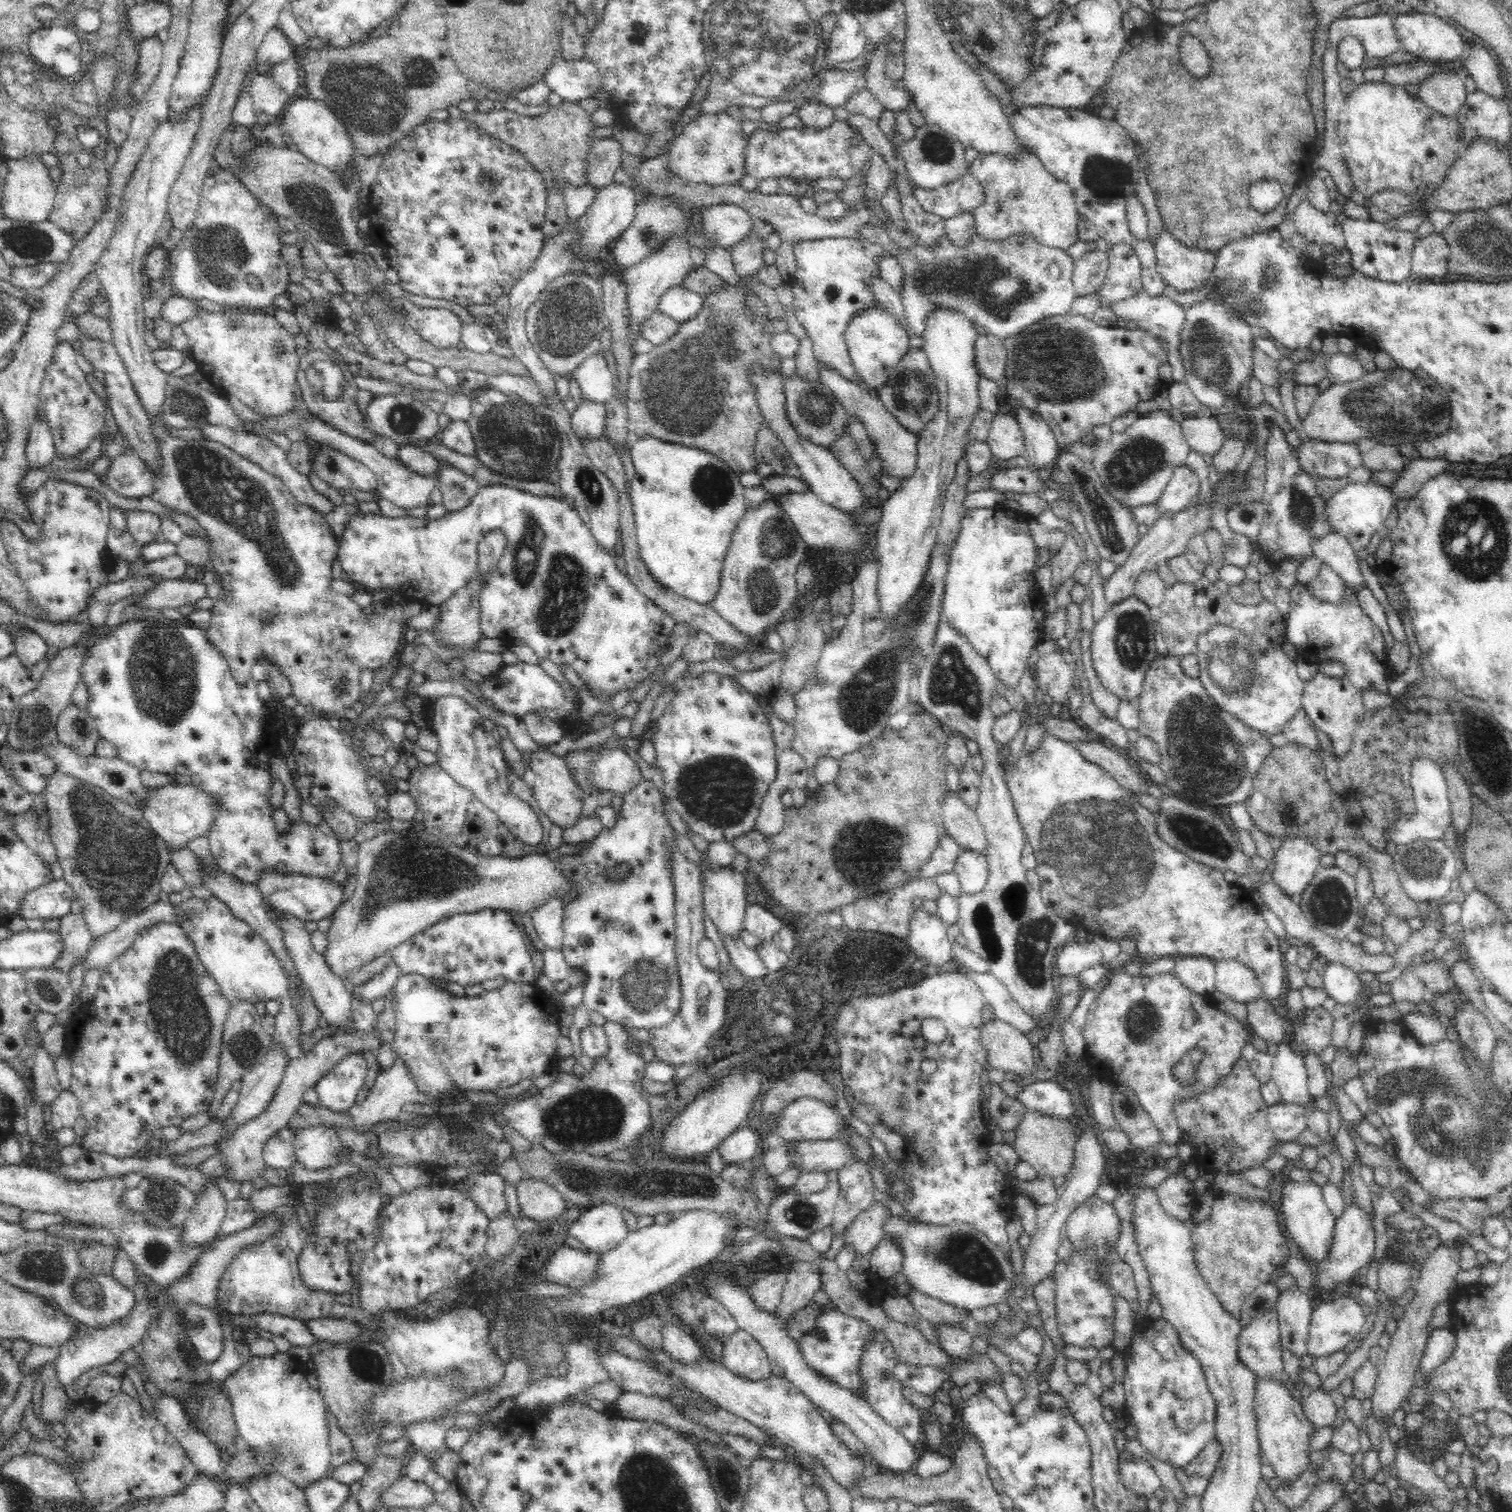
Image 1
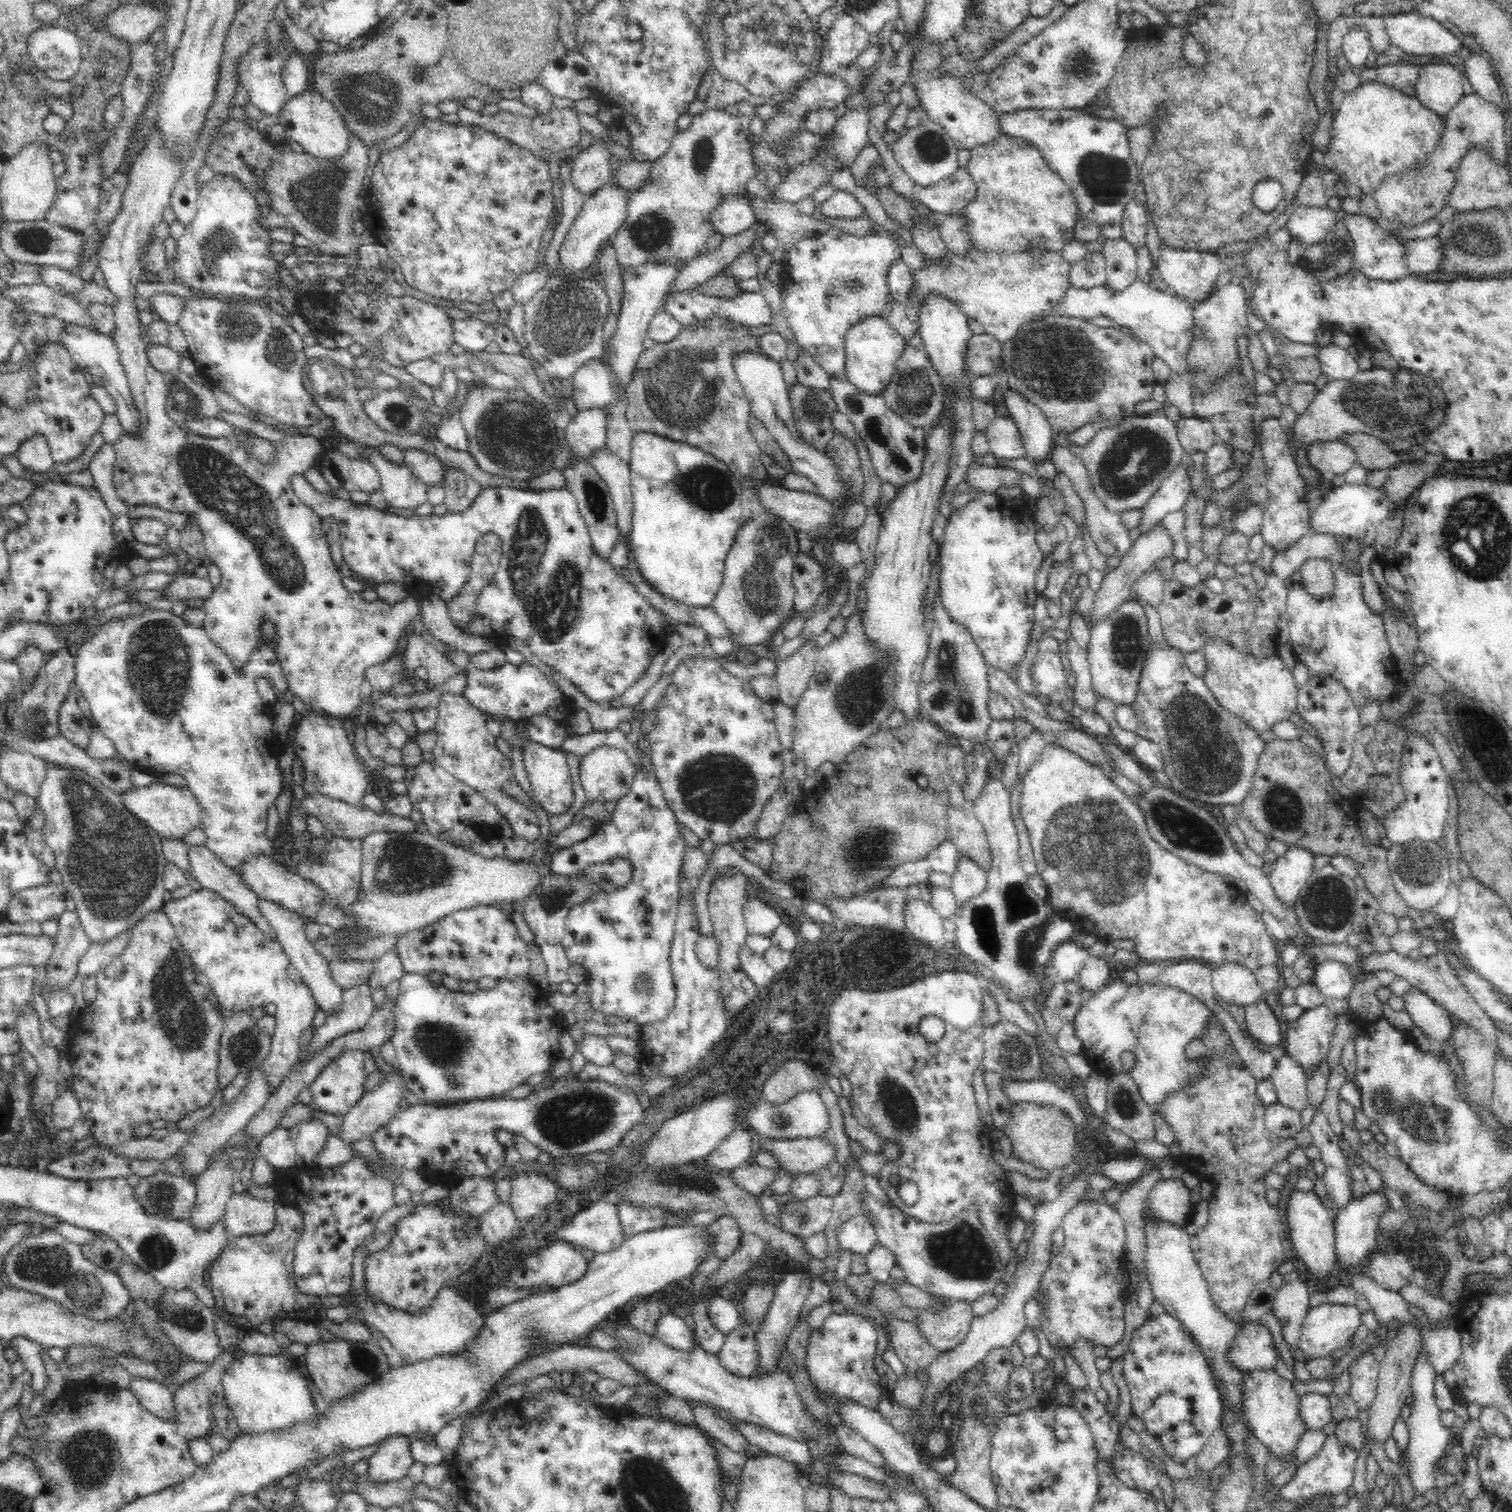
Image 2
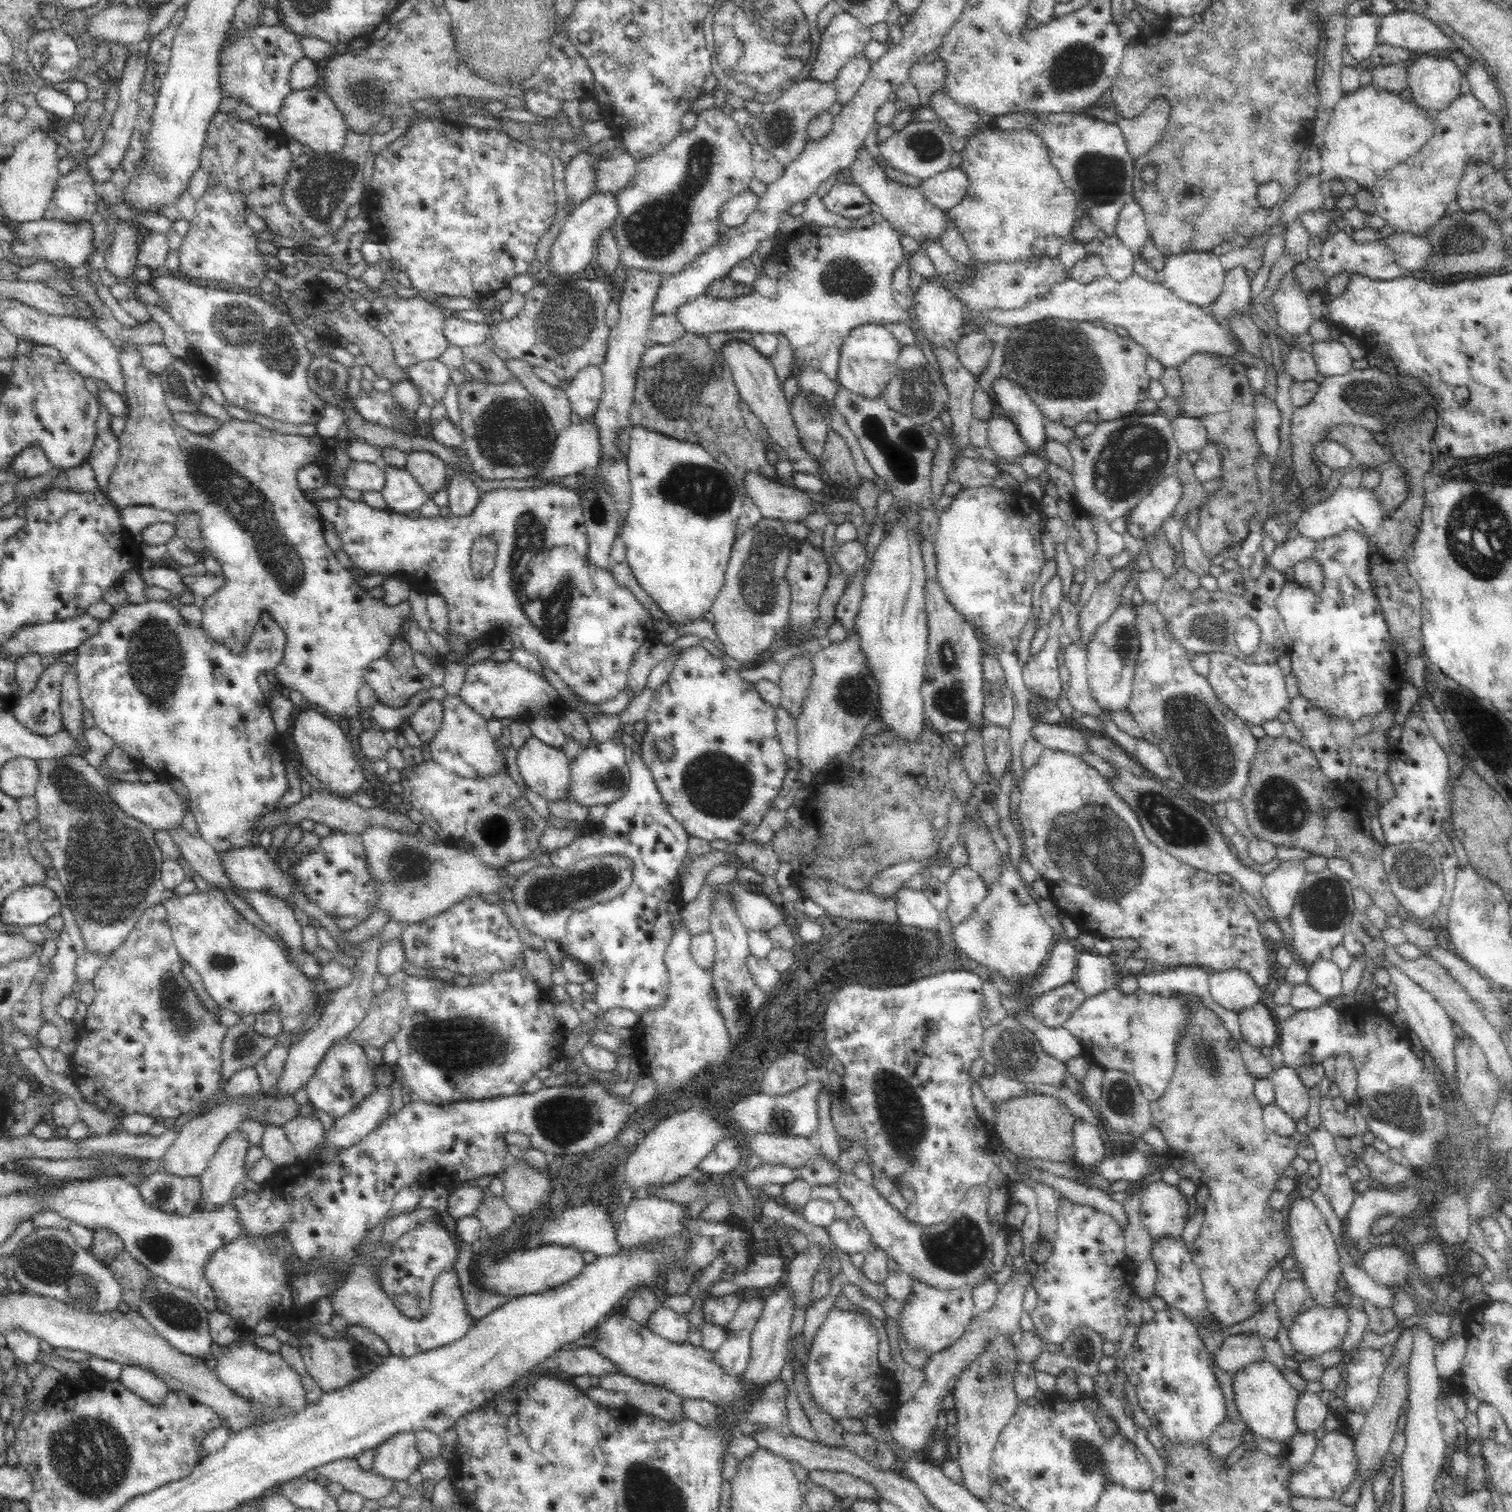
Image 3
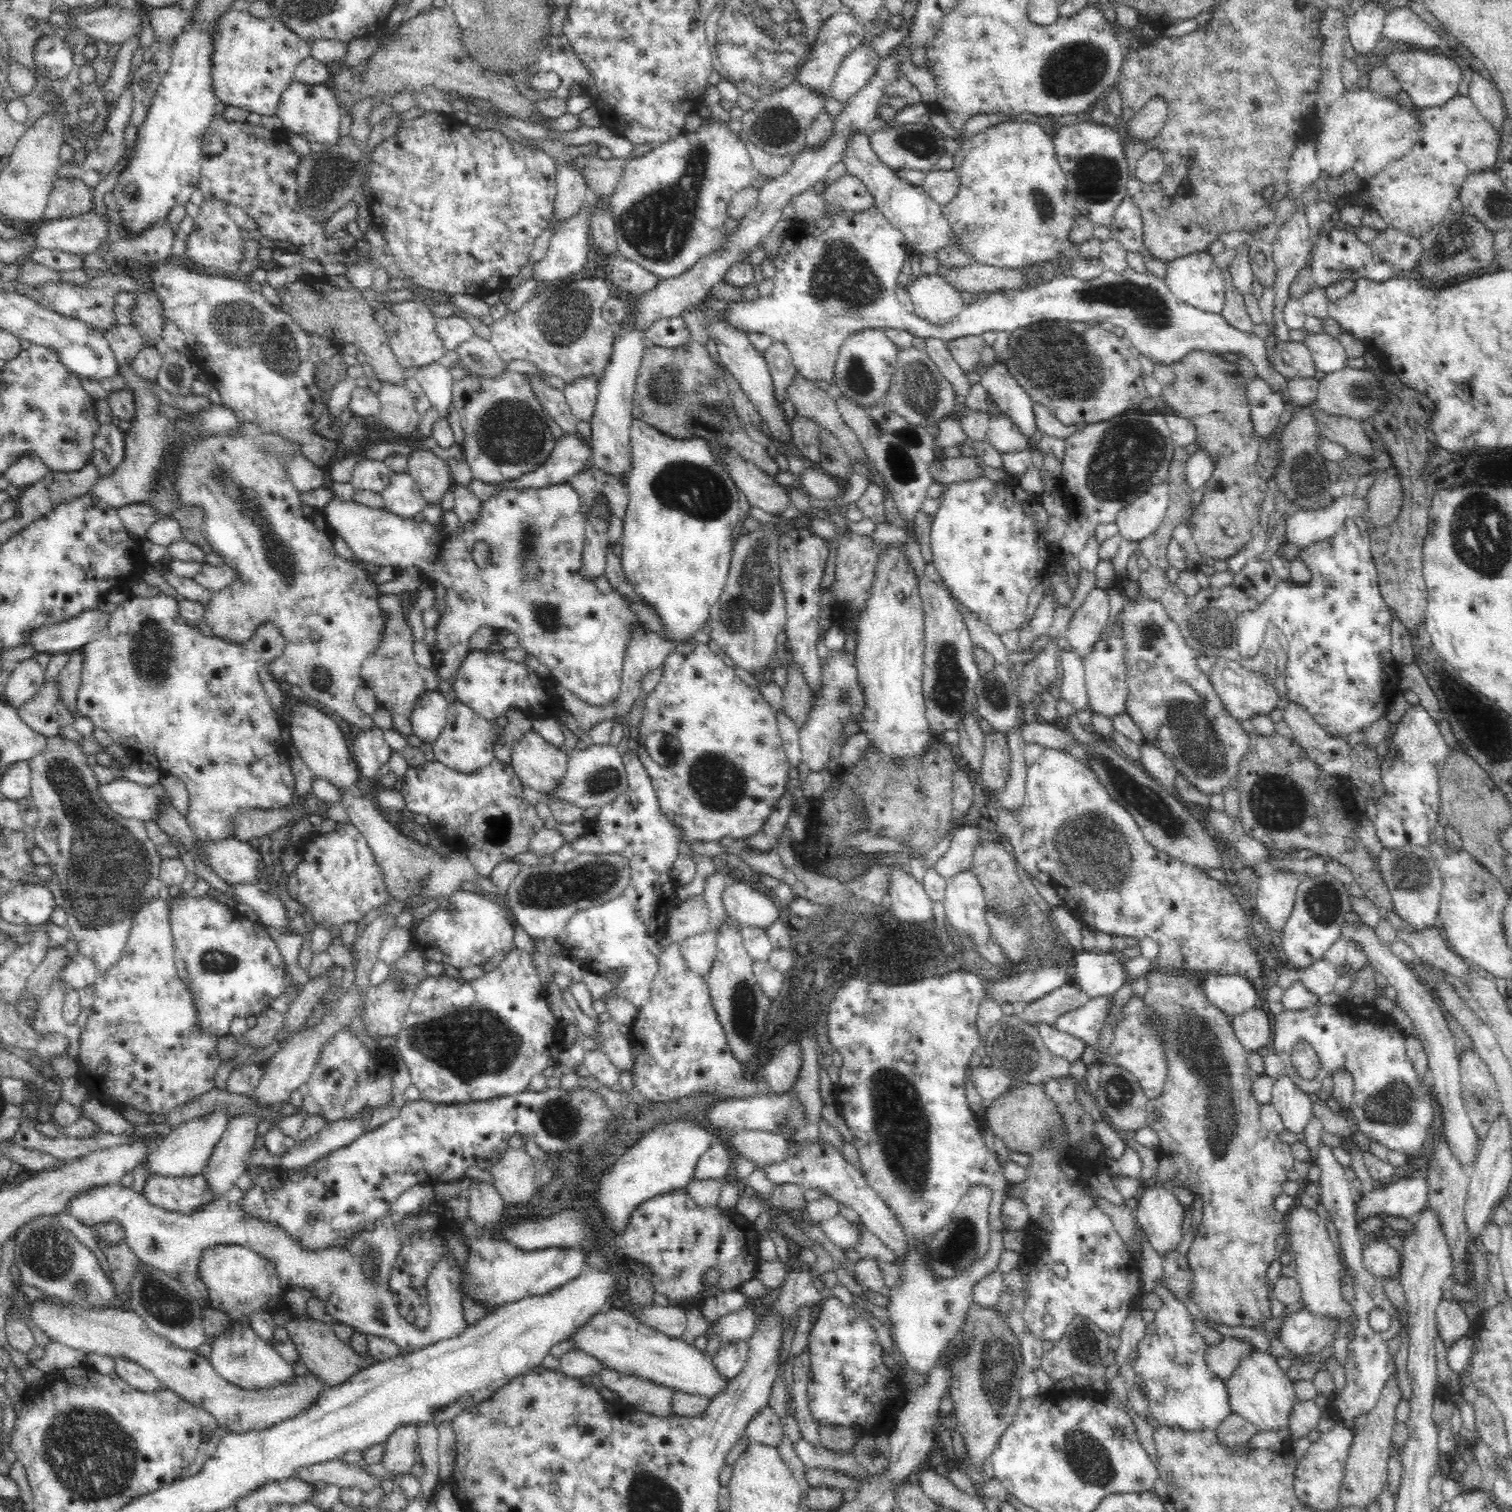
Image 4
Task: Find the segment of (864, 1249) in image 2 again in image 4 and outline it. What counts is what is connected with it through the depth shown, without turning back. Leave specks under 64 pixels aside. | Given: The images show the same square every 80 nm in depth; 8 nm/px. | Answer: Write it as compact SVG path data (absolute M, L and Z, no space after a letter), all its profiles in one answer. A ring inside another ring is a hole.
M842 1214L819 1220L817 1223L824 1236L836 1247L847 1251L852 1250L860 1238L860 1228L850 1222Z

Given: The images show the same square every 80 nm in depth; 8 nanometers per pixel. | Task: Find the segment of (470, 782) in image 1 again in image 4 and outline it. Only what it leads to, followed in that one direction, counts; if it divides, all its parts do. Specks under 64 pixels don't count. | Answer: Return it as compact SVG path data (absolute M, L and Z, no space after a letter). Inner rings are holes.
M456 699L448 708L444 730L432 743L436 760L448 768L456 769L462 773L474 772L476 769L489 765L495 757L493 746L495 745L494 735L496 732L490 721L474 712L472 707Z

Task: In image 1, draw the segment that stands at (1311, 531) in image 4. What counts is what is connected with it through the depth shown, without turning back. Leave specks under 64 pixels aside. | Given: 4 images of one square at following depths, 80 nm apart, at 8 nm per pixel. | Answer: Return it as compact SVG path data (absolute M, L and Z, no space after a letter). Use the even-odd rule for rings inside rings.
M1372 481L1366 484L1350 483L1338 492L1334 491L1332 496L1325 500L1322 517L1325 524L1329 524L1329 530L1345 536L1355 552L1364 557L1367 554L1365 548L1368 542L1382 526L1395 503L1389 487L1380 486Z

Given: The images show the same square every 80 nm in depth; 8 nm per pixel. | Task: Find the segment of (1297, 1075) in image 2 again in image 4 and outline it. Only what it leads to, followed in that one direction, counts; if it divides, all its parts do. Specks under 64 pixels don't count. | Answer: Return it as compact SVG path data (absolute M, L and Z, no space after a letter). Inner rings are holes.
M1281 1073L1273 1082L1269 1102L1278 1111L1285 1130L1292 1134L1302 1134L1308 1120L1313 1116L1311 1098L1312 1096L1296 1088L1296 1085Z

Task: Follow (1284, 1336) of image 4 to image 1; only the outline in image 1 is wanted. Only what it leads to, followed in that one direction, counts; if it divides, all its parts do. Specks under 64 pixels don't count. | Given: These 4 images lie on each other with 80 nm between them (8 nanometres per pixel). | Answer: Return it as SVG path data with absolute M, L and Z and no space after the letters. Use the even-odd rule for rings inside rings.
M1347 1293L1316 1299L1308 1326L1306 1355L1316 1358L1342 1351L1361 1332L1366 1319L1361 1304Z

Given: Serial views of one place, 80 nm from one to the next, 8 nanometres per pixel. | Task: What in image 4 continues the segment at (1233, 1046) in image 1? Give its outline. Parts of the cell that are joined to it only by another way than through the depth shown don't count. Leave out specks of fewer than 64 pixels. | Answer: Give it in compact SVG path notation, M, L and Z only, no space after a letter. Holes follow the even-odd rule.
M1131 997L1121 1008L1112 1032L1114 1039L1110 1047L1107 1048L1107 1053L1104 1053L1099 1058L1099 1062L1101 1064L1116 1063L1116 1065L1122 1065L1124 1068L1130 1069L1134 1076L1138 1078L1147 1098L1149 1100L1158 1098L1163 1092L1167 1068L1166 1063L1163 1062L1162 1049L1159 1046L1159 1036L1147 1024L1147 1012L1143 1008L1142 997ZM1112 998L1091 999L1082 1008L1063 1012L1050 1025L1060 1032L1067 1032L1084 1040L1087 1045L1098 1048L1100 1030L1104 1028L1106 1018L1110 1016L1110 1000Z

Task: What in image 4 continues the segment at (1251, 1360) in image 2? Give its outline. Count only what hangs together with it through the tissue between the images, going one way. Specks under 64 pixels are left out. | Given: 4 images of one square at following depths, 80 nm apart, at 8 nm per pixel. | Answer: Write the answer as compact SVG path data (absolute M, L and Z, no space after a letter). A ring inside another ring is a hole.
M1224 1337L1222 1342L1210 1344L1206 1348L1204 1360L1211 1373L1225 1381L1232 1376L1241 1357L1246 1356L1248 1352L1252 1352L1254 1349L1255 1347L1248 1342Z

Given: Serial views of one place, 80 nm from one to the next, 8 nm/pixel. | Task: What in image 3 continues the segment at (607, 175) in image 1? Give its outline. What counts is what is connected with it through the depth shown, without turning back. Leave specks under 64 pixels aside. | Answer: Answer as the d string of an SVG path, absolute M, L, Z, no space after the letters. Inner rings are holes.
M580 152L574 155L564 168L564 194L574 208L595 192L591 164L596 159L600 157L592 158Z

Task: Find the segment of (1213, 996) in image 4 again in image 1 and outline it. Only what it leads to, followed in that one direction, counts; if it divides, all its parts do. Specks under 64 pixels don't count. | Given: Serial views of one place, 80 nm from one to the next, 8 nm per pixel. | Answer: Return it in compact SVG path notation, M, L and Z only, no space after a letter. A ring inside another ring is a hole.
M1234 959L1215 963L1215 987L1228 998L1246 1005L1264 993L1256 973Z

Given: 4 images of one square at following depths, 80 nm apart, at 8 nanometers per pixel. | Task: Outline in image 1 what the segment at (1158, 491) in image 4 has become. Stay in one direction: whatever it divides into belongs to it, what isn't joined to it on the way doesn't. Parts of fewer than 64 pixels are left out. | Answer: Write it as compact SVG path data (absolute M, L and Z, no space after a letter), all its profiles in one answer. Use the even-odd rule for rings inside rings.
M1188 466L1174 468L1174 474L1154 502L1157 515L1164 517L1185 510L1194 501L1194 497L1198 496L1199 487L1197 475Z

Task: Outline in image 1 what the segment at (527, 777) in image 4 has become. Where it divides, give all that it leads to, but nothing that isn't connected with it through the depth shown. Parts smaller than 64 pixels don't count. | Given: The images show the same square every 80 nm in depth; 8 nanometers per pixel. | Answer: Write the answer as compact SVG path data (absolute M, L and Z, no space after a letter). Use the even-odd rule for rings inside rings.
M538 747L529 753L527 765L532 793L542 812L563 830L574 826L582 813L582 793L570 774L566 759L550 751L548 747Z

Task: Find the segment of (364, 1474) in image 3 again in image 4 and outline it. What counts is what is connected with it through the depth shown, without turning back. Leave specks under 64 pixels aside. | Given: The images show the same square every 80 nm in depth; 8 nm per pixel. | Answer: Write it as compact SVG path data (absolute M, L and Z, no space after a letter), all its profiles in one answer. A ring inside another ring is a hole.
M338 1459L295 1468L293 1477L312 1486L318 1481L334 1484L340 1488L346 1485L360 1485L364 1492L370 1492L376 1484L380 1484L376 1476L344 1464Z

